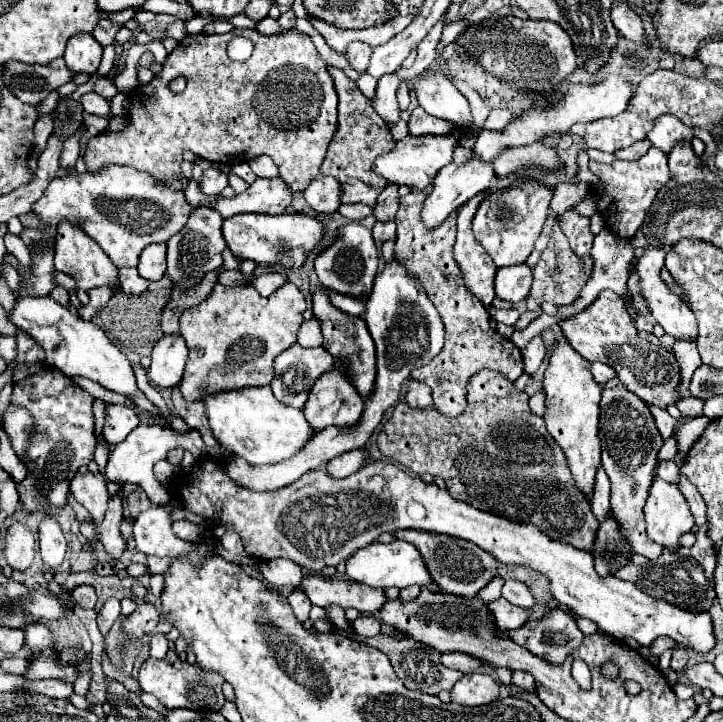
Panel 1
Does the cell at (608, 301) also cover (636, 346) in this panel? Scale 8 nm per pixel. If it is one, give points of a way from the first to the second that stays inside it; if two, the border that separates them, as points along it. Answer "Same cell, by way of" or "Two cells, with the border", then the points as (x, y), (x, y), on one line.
Same cell, by way of (622, 324)

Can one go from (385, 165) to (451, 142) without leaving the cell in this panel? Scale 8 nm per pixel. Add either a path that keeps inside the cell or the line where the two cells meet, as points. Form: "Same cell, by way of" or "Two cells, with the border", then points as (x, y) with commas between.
Same cell, by way of (438, 157)

